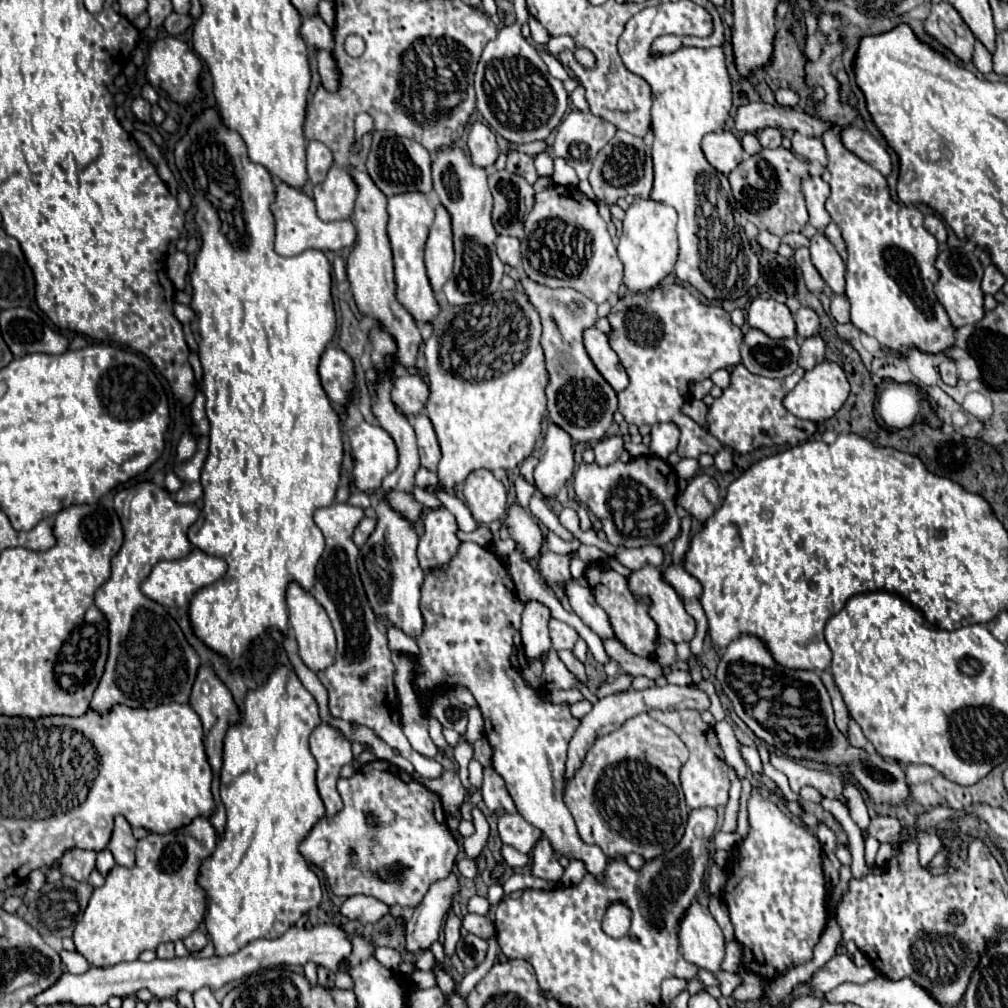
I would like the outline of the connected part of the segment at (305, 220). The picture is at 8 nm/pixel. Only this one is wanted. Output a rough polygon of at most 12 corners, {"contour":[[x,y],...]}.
{"contour":[[276,186],[276,252],[344,250],[358,242],[352,218],[322,222],[314,200]]}

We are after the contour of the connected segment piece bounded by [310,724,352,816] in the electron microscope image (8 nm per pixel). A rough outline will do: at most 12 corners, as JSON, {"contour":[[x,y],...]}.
{"contour":[[326,724],[310,736],[316,786],[326,814],[342,810],[338,774],[352,762],[350,742]]}

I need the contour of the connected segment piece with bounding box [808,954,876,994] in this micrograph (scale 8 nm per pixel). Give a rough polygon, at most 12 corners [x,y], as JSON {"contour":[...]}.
{"contour":[[836,954],[814,972],[808,986],[826,994],[842,982],[864,984],[876,978],[870,966],[858,968]]}

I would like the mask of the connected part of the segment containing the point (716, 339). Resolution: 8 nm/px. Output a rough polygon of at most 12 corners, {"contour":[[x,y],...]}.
{"contour":[[668,284],[608,314],[628,424],[674,422],[678,456],[722,444],[682,412],[740,364],[742,330]]}

